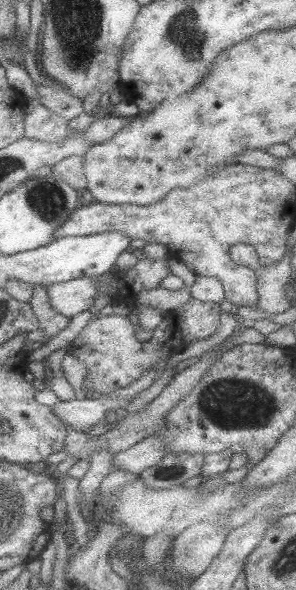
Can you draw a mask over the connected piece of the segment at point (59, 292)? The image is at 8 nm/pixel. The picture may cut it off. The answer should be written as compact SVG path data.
M79 277L69 282L58 282L48 288L52 305L65 316L73 318L88 311L99 295L94 278Z

